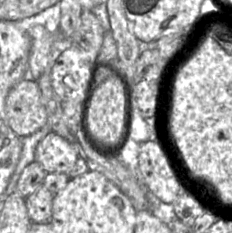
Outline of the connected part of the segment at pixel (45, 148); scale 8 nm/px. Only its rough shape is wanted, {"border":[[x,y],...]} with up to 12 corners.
{"border":[[55,132],[35,149],[49,173],[67,174],[78,150]]}

